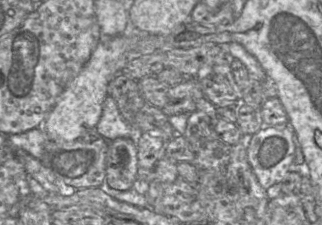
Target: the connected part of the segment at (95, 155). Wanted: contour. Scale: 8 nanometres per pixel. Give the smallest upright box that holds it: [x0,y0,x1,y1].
[41,129,109,188]

